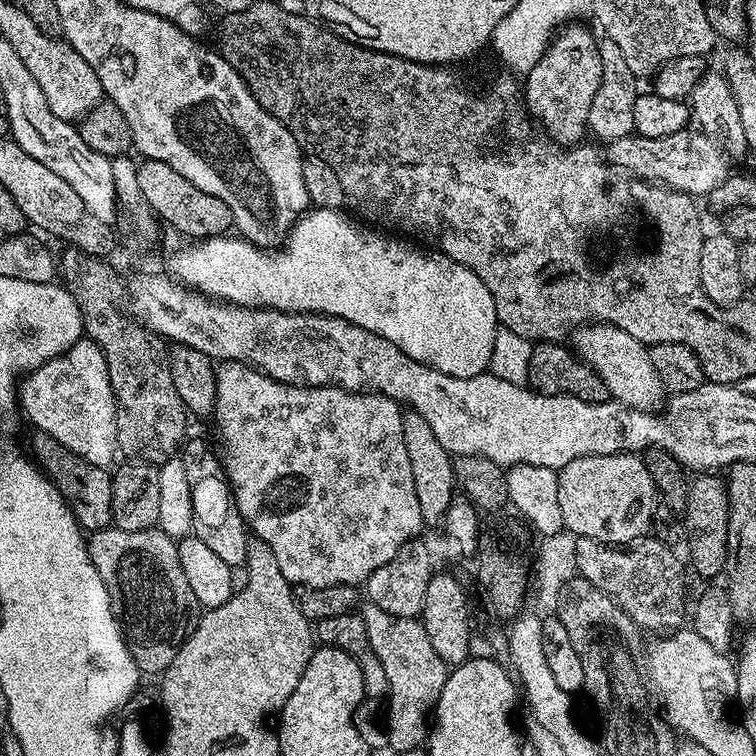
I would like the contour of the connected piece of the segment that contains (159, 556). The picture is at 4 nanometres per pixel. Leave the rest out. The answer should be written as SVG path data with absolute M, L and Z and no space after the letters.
M109 526L91 533L86 543L94 570L98 570L98 578L110 594L113 613L124 616L122 638L137 668L144 674L163 674L202 615L198 598L186 582L182 562L178 562L177 541L159 527L123 532Z

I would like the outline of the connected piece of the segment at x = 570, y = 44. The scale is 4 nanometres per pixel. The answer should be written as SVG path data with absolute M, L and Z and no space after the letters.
M569 22L553 35L538 63L523 77L524 105L528 108L529 116L538 122L539 127L551 140L565 146L579 144L588 132L590 102L594 102L594 94L598 94L598 82L602 82L602 58L597 37L592 37L591 30L583 28L580 22Z

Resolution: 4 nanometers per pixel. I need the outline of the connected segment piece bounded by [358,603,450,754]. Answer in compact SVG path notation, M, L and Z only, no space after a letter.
M365 603L363 607L359 609L358 615L364 619L366 638L370 638L370 650L378 654L378 662L382 664L388 683L388 748L400 754L407 754L410 750L419 748L428 737L430 717L442 694L442 686L446 686L450 666L442 662L442 658L438 658L434 645L430 643L419 619L398 618L394 614L386 614L386 610L370 603Z

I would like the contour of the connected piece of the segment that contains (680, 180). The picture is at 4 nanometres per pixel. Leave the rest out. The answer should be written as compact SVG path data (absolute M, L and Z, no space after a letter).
M685 130L666 138L642 138L635 134L611 141L606 148L609 164L633 177L659 182L675 192L685 192L693 198L707 197L708 193L727 180L730 175L729 157L717 141L703 131Z

